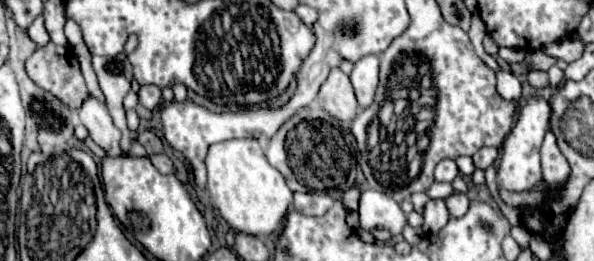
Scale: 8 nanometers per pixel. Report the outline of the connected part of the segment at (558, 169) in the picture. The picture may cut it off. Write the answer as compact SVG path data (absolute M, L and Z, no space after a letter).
M550 130L544 136L542 148L540 148L540 162L542 162L542 176L544 176L546 182L550 182L552 186L560 186L560 184L566 182L568 162L560 154L560 150L556 146L556 138L554 138L554 134Z

